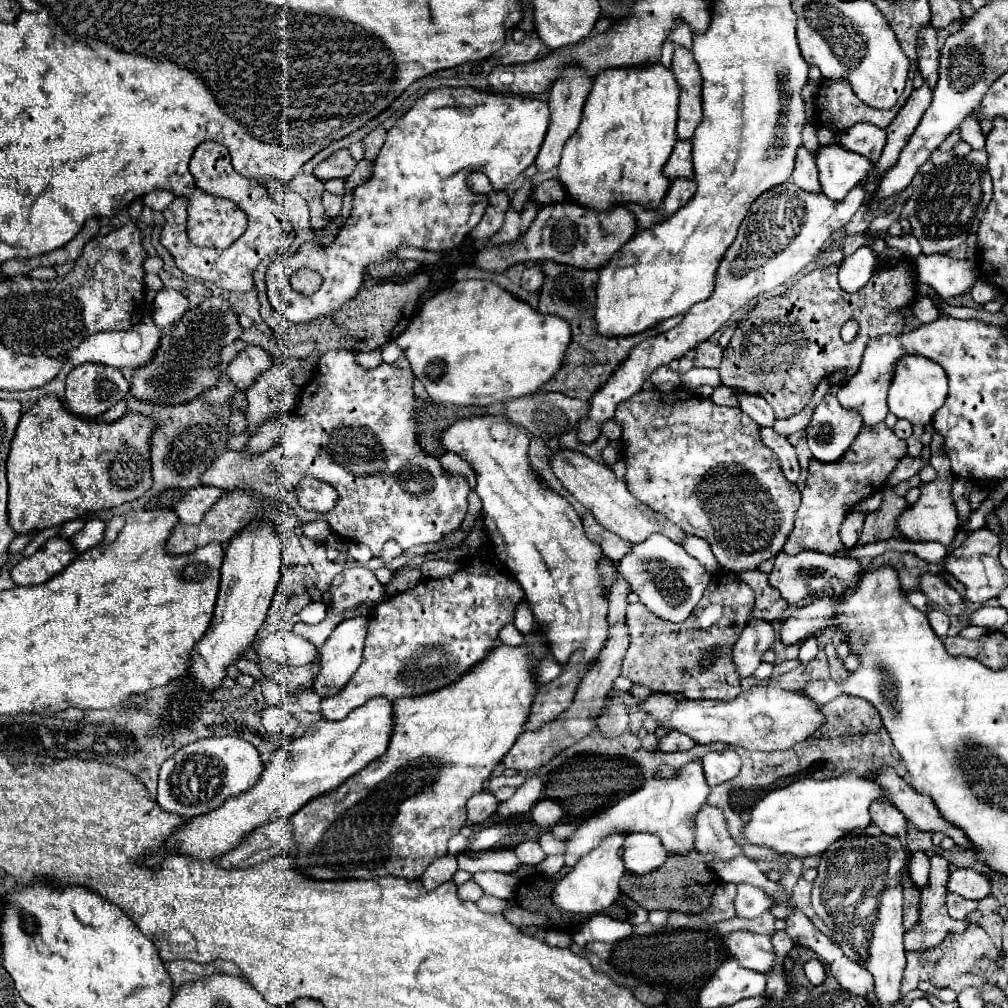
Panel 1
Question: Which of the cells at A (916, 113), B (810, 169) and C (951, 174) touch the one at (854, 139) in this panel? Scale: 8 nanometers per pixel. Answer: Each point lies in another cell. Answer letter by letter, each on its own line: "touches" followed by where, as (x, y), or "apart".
A: touches (883, 146)
B: apart
C: apart

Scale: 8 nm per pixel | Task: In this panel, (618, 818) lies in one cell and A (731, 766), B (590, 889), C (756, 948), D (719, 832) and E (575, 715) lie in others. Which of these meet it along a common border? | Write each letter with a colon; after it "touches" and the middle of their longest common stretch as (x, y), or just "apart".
A: touches (704, 773)
B: touches (602, 839)
C: apart
D: touches (692, 825)
E: apart

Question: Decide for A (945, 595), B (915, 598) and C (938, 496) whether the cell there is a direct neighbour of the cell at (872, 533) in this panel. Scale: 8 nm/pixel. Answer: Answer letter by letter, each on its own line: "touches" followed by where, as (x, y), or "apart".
A: apart
B: apart
C: touches (899, 518)

